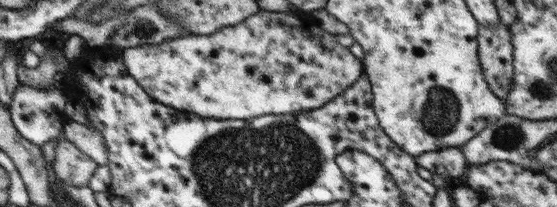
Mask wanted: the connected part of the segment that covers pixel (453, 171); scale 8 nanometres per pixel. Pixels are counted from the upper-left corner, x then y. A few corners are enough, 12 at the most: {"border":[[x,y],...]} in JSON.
{"border":[[460,147],[417,155],[415,162],[432,174],[464,176],[467,160]]}

